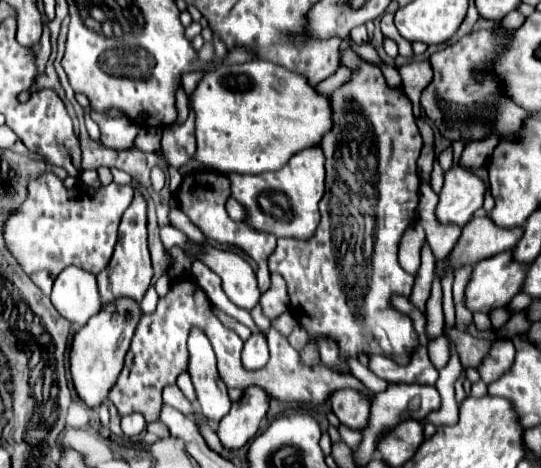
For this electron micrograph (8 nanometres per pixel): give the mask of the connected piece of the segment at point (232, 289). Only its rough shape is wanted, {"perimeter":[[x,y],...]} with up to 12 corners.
{"perimeter":[[208,244],[198,258],[222,278],[236,306],[252,310],[260,292],[244,258]]}

